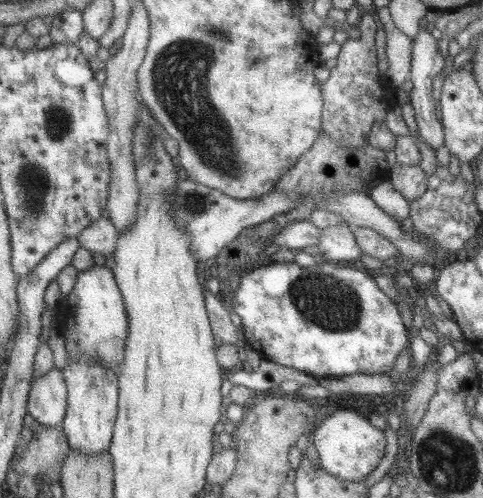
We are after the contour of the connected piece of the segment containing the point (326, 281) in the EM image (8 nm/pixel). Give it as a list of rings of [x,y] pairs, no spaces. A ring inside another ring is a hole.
[[[293,261],[283,262],[283,264],[269,264],[269,266],[263,266],[263,268],[251,270],[249,274],[245,272],[245,276],[240,279],[239,287],[232,292],[229,307],[229,310],[233,310],[241,318],[244,342],[251,346],[261,358],[281,364],[287,368],[305,372],[311,377],[314,377],[317,382],[319,382],[321,378],[341,377],[353,374],[387,374],[391,371],[391,368],[393,368],[397,355],[408,346],[411,340],[408,336],[407,329],[403,326],[400,312],[398,312],[396,305],[377,287],[370,273],[359,265],[337,265],[333,262],[316,262],[313,266],[301,268],[301,266],[297,266]]]

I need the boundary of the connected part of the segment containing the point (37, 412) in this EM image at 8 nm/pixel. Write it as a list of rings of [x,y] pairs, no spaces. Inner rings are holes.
[[[49,370],[30,384],[30,390],[26,398],[26,414],[32,416],[39,425],[57,426],[62,424],[65,409],[67,409],[67,391],[59,370]]]

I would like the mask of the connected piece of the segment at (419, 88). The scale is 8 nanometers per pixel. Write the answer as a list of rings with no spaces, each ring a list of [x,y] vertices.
[[[423,25],[415,37],[411,48],[409,80],[412,82],[412,89],[408,94],[408,102],[414,112],[419,138],[435,152],[437,147],[444,144],[444,134],[441,121],[435,117],[435,106],[431,97],[431,80],[443,70],[445,62],[440,52],[437,52],[439,50],[436,50],[437,34],[429,26]]]

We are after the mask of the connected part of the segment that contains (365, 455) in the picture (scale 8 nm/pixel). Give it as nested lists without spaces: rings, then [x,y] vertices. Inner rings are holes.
[[[351,410],[330,412],[311,432],[311,441],[318,452],[320,467],[337,479],[362,482],[385,453],[383,430],[371,426],[367,418]]]

